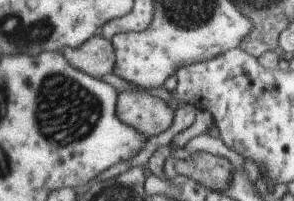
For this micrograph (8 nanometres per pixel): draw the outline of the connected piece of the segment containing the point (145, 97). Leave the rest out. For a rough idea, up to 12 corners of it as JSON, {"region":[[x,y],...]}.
{"region":[[124,90],[117,115],[154,137],[173,124],[175,109],[146,90]]}

